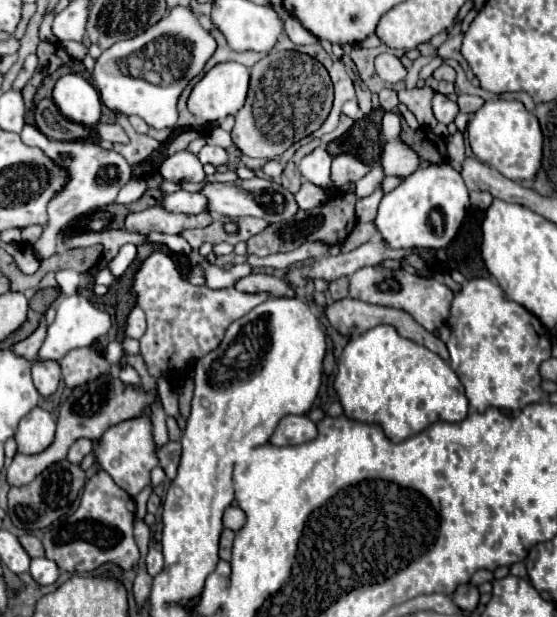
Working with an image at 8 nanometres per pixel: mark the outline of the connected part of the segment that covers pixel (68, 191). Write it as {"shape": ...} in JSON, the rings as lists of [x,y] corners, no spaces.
{"shape":[[[26,125],[22,131],[22,141],[26,145],[40,147],[60,169],[66,171],[66,185],[50,199],[48,203],[48,227],[44,227],[44,233],[38,243],[34,243],[34,251],[40,259],[52,257],[56,253],[56,241],[58,233],[64,231],[76,217],[92,213],[96,209],[102,209],[110,203],[114,203],[118,191],[134,177],[132,167],[128,161],[116,153],[116,151],[106,151],[94,141],[52,141],[44,133],[40,133],[36,127]]]}

